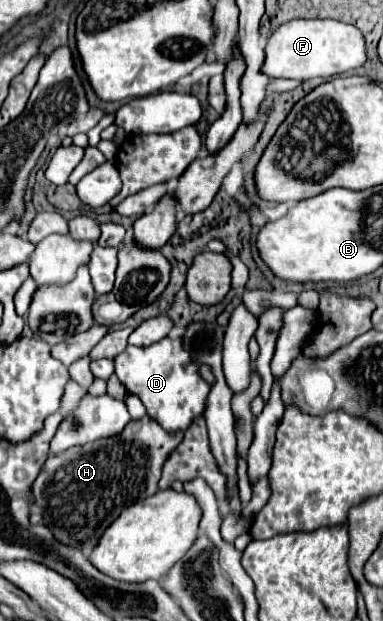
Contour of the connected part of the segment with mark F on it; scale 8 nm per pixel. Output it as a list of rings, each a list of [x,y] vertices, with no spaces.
[[[290,20],[276,28],[266,42],[262,74],[268,78],[328,78],[354,70],[366,62],[364,38],[358,28],[338,20]]]

